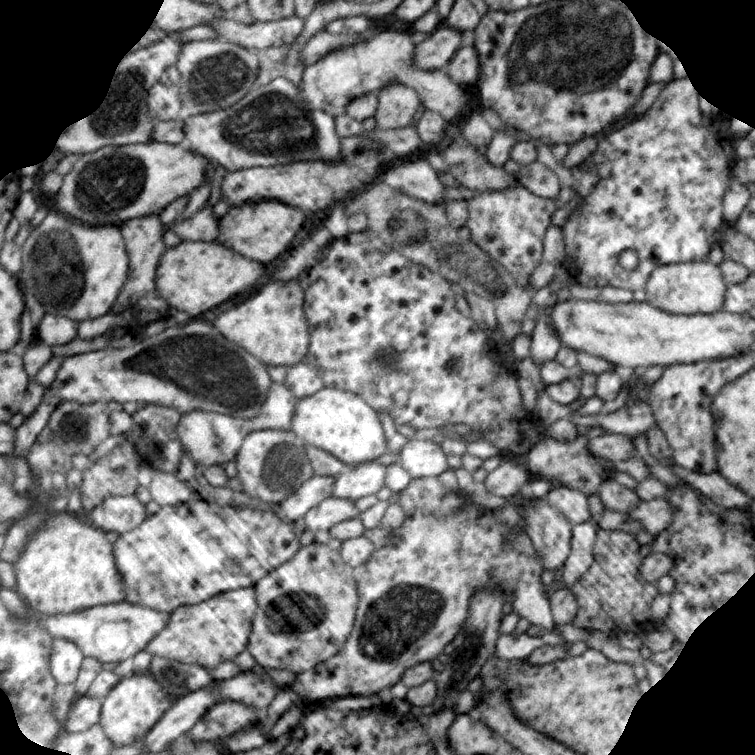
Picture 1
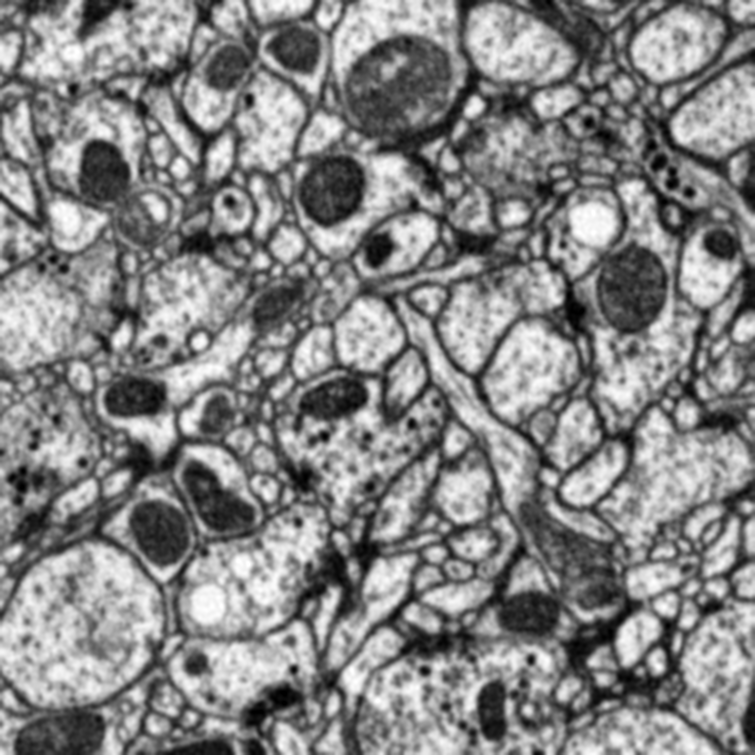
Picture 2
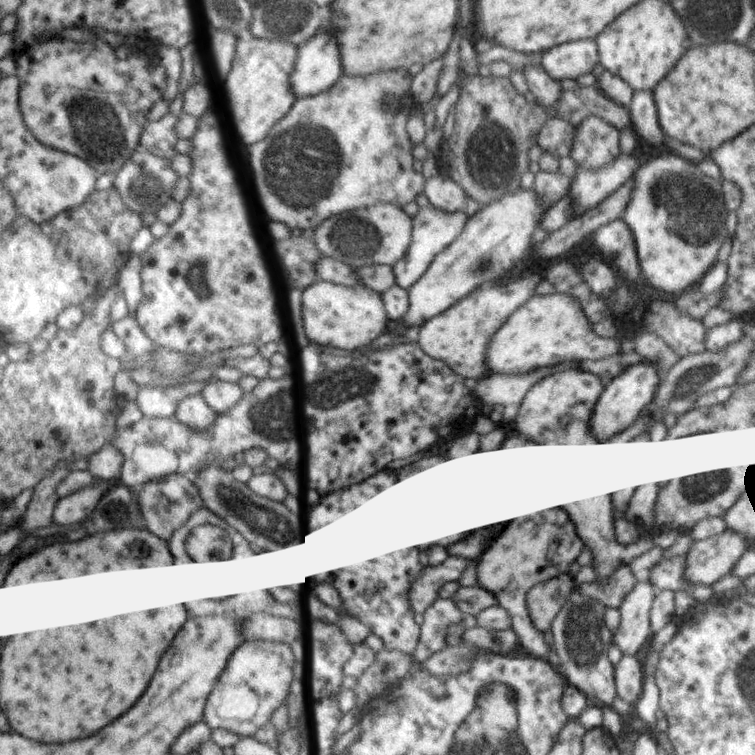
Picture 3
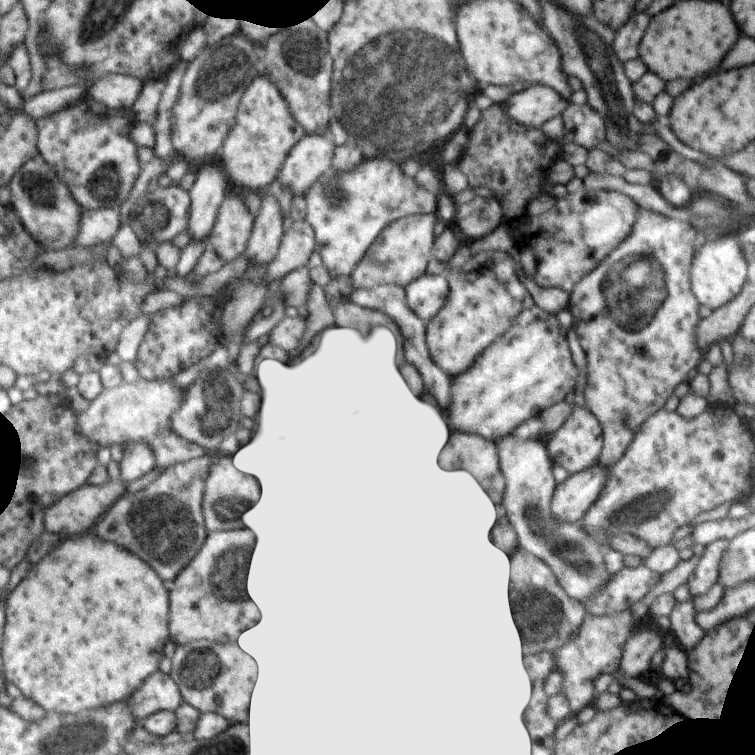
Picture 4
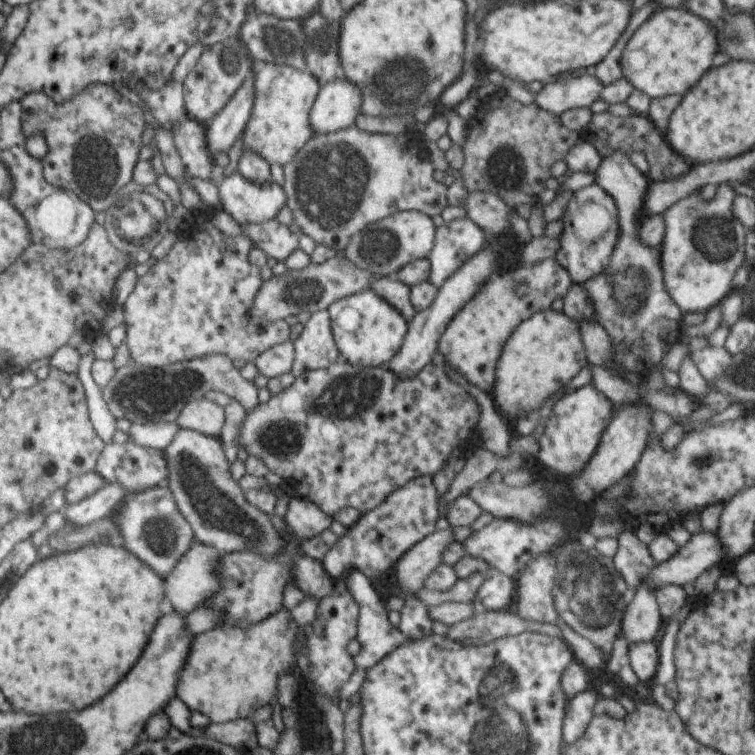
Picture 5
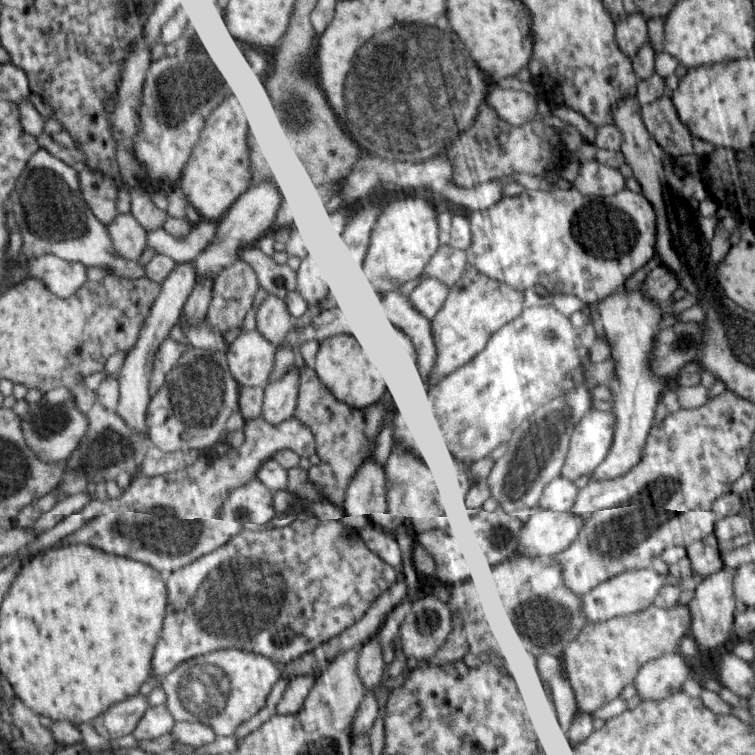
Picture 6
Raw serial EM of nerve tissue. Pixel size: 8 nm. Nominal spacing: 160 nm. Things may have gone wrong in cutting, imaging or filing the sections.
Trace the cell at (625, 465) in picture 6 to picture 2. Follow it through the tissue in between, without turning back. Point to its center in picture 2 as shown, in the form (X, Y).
(642, 333)

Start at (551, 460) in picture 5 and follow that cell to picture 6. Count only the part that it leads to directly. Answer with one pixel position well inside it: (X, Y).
(592, 439)

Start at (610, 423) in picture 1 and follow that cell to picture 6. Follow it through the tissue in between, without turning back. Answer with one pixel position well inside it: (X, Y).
(76, 634)

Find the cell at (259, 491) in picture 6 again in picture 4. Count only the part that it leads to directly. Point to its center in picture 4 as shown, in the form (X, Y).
(232, 499)

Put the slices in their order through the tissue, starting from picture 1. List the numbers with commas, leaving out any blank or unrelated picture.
1, 3, 5, 2, 4, 6

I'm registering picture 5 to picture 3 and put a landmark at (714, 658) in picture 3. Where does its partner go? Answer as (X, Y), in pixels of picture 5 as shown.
(720, 641)

